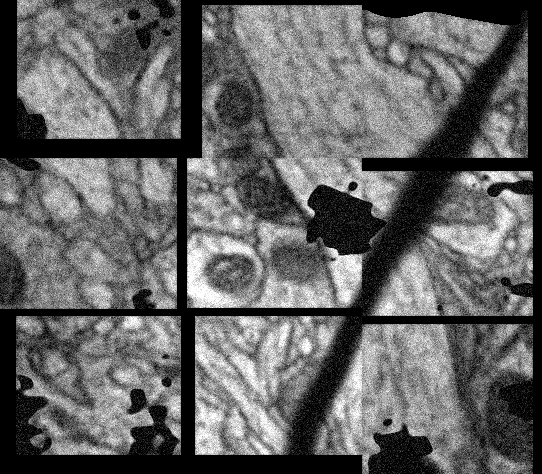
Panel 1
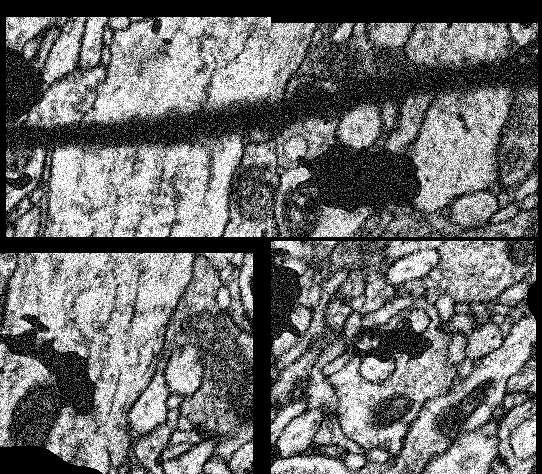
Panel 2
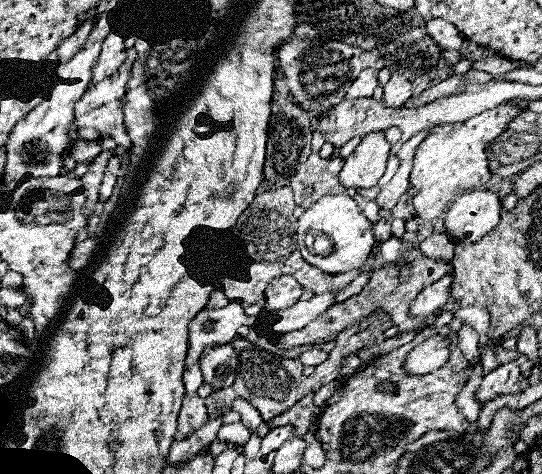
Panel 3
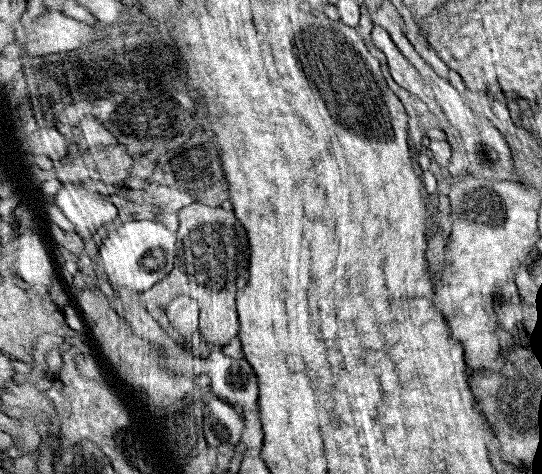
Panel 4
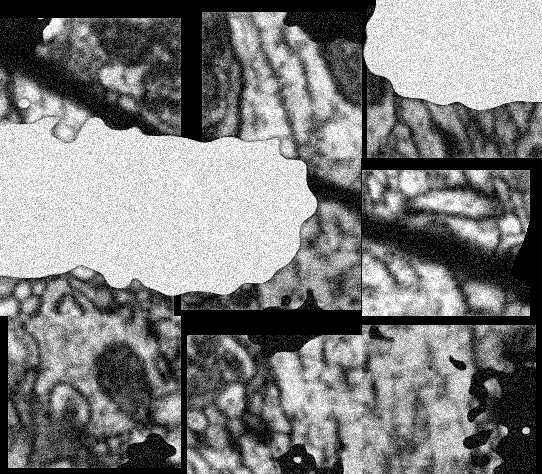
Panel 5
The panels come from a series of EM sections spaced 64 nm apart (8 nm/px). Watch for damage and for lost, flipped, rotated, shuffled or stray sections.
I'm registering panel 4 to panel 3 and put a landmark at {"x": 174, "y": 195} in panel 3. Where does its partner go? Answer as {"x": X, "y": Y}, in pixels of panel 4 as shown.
{"x": 323, "y": 227}

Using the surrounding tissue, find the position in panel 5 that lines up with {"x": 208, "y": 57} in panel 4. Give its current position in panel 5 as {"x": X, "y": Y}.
{"x": 241, "y": 24}

